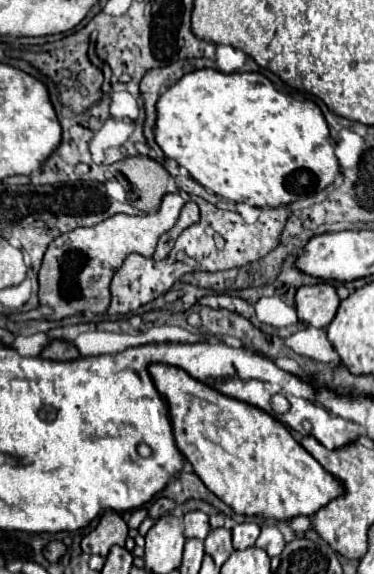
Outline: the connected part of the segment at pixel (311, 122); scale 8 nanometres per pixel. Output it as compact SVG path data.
M199 69L193 73L187 73L185 77L179 79L179 83L175 83L173 87L167 89L167 93L163 93L157 101L157 127L155 127L155 139L159 143L159 147L165 151L165 155L169 159L175 159L181 167L185 167L195 181L199 181L203 187L207 187L209 191L213 191L215 195L235 201L235 203L247 203L247 205L255 205L255 207L281 207L281 205L289 205L293 201L305 199L311 193L319 193L323 191L327 185L331 185L335 181L335 177L339 175L341 167L339 161L335 157L335 143L331 141L329 135L329 125L323 117L323 111L319 109L319 105L311 99L295 99L287 93L281 93L273 87L273 83L263 77L261 73L221 73L217 69Z

